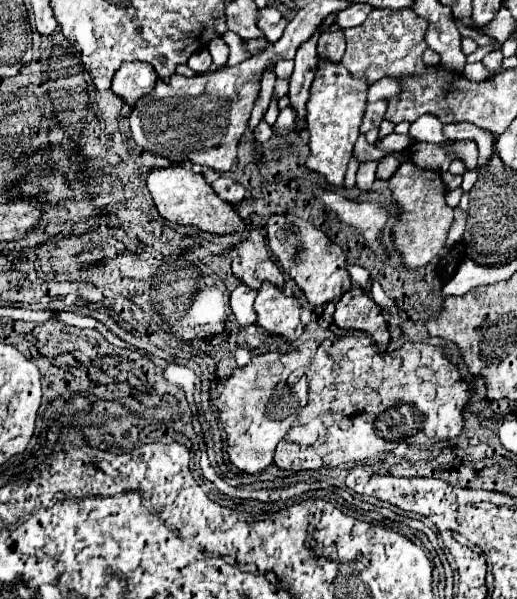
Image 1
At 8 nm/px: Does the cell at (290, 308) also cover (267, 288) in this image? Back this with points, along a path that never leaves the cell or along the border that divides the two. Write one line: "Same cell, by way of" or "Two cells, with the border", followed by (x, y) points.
Same cell, by way of (281, 299)

